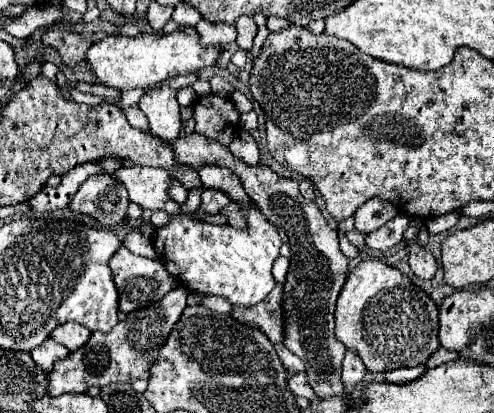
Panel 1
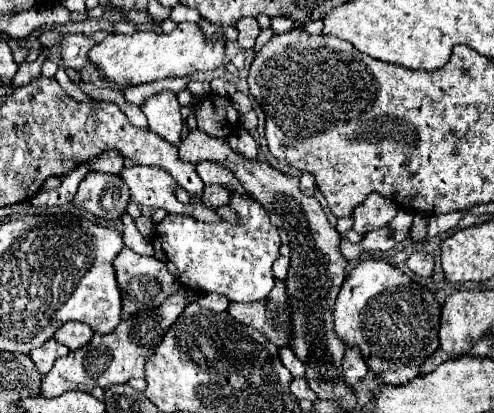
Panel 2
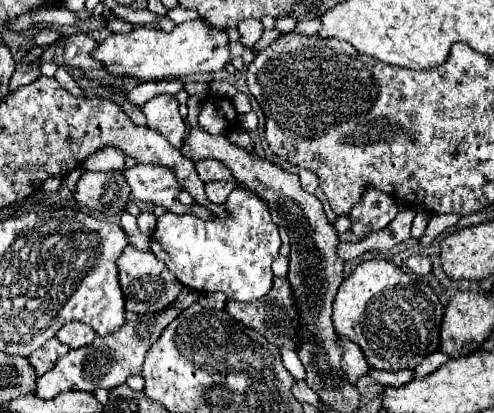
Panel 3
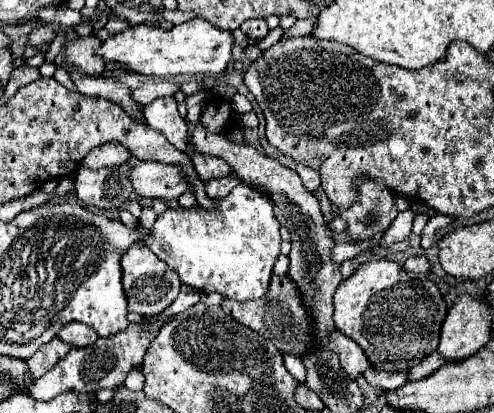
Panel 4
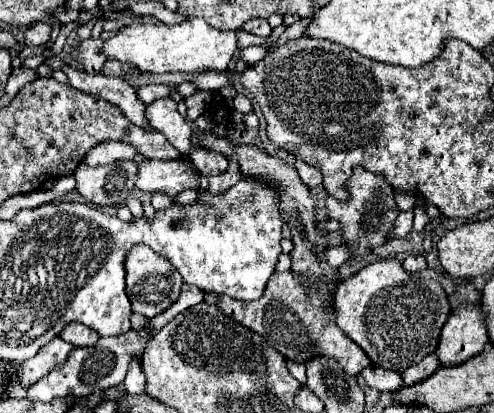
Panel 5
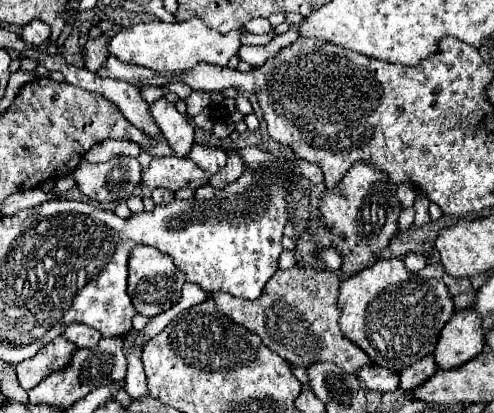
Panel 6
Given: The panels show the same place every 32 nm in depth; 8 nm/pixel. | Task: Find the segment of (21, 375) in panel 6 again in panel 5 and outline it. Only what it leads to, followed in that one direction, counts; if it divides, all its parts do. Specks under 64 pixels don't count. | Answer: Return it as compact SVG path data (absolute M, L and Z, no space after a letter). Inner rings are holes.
M56 336L56 340L52 340L50 344L46 344L34 358L30 358L30 360L26 360L26 362L20 364L20 370L18 370L20 384L24 388L30 388L32 384L36 384L36 380L44 378L56 366L64 364L64 360L68 358L68 354L72 350L74 350L72 344L68 344L66 340L62 340L60 336Z

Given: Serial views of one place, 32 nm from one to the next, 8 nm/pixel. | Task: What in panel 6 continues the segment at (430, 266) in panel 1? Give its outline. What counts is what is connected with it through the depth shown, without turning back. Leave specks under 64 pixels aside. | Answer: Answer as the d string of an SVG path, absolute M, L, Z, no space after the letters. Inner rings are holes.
M410 252L410 254L406 254L404 264L406 264L406 268L408 268L410 272L418 272L418 270L422 270L422 268L426 266L426 258L424 258L424 254L420 254L420 252Z

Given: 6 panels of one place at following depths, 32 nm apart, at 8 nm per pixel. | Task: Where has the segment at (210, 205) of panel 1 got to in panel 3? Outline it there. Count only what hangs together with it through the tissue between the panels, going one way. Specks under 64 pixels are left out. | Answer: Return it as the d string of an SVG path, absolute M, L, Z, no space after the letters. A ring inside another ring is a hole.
M228 180L228 184L220 184L220 182L206 184L206 196L208 196L210 202L222 204L234 188L236 188L236 180Z

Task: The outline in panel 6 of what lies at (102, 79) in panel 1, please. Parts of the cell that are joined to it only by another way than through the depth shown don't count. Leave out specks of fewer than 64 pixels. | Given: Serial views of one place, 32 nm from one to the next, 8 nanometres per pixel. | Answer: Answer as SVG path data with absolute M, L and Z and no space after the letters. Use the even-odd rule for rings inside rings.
M190 18L186 22L174 22L174 24L154 20L154 22L144 22L144 24L124 28L122 32L114 34L108 44L108 52L114 54L116 58L120 58L122 62L146 66L146 68L160 70L160 72L188 70L188 68L194 68L198 62L226 66L228 60L234 54L238 54L238 50L242 46L240 36L244 32L246 30L240 28L240 30L232 30L228 34L220 34L220 32L208 28L198 18Z

